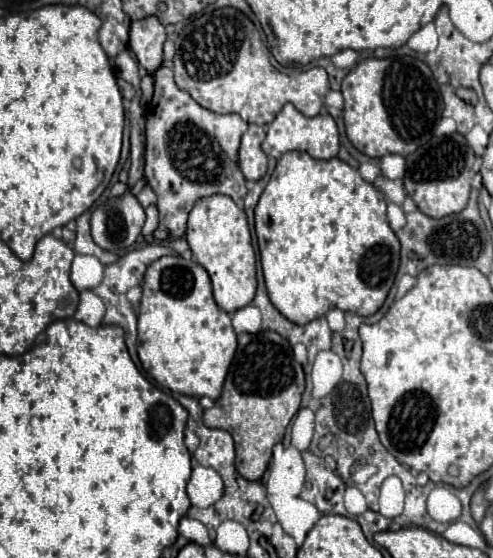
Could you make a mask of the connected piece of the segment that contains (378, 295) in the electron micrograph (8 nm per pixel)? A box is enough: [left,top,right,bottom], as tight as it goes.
[256,151,400,325]

